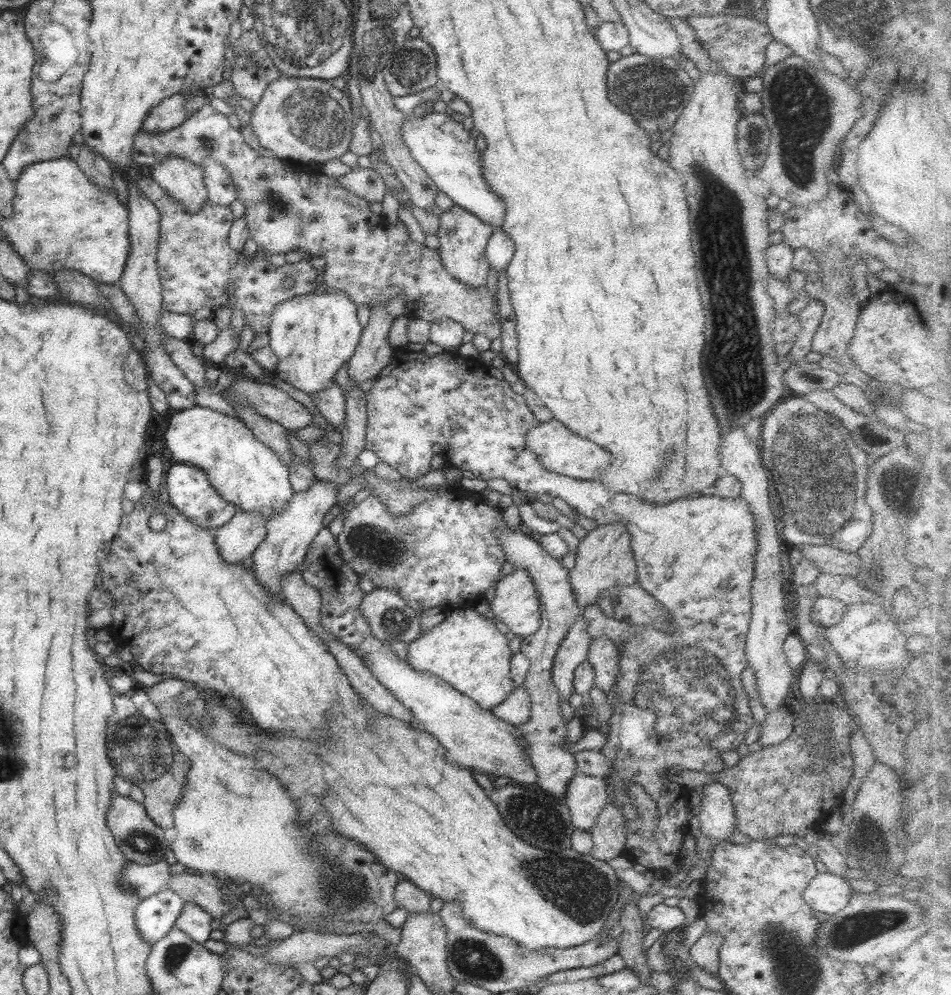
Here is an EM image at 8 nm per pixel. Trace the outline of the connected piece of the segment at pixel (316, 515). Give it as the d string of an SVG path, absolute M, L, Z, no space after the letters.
M317 479L316 483L306 492L296 493L291 497L289 504L278 512L278 515L267 522L265 540L253 552L254 564L252 567L254 578L264 586L265 590L276 601L286 602L283 588L280 587L280 578L284 574L298 571L298 566L306 558L306 550L321 532L326 513L337 504L336 486L334 483Z

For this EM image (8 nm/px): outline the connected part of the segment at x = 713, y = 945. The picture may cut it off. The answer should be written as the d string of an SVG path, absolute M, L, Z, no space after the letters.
M705 931L702 937L689 949L688 955L708 974L719 973L719 949L725 939L716 931Z

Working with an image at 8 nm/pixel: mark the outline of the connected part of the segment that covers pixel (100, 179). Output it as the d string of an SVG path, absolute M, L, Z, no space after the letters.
M72 144L68 148L66 156L76 161L92 184L98 184L98 188L113 190L112 166L104 156L92 152L92 148L88 148L86 145L78 146L76 144Z

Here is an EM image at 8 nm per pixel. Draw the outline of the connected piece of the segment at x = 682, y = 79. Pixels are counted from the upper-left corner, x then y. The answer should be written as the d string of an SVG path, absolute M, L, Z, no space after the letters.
M638 53L610 63L606 72L608 99L623 113L630 114L649 135L673 129L680 113L690 102L694 84L695 81L679 66Z

